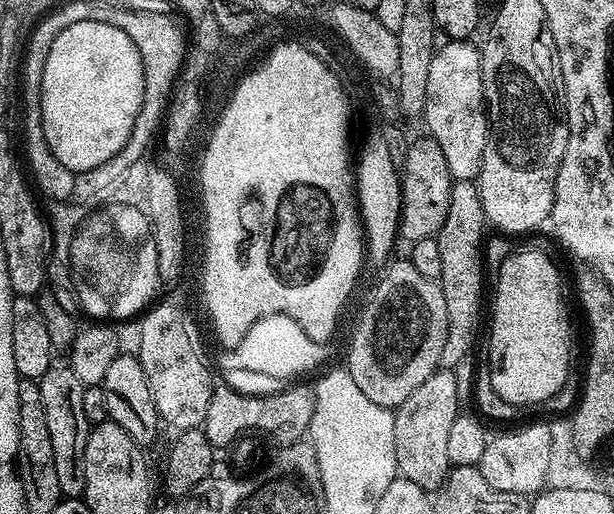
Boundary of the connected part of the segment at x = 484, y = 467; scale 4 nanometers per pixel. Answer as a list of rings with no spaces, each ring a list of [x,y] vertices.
[[[549,422],[530,423],[519,431],[506,431],[503,435],[487,438],[484,457],[480,457],[478,472],[492,485],[492,489],[504,489],[504,493],[520,493],[531,497],[547,486],[551,460],[552,433]]]

